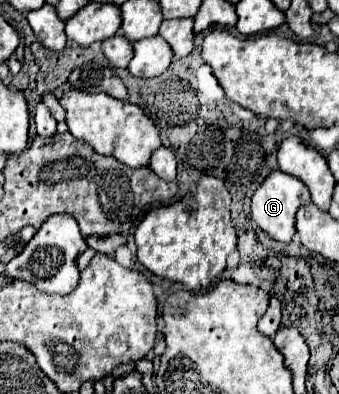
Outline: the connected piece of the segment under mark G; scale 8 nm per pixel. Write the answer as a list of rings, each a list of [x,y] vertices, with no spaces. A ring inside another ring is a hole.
[[[274,170],[262,184],[260,188],[254,192],[252,196],[252,220],[274,240],[278,242],[290,242],[292,236],[296,234],[294,228],[294,214],[302,204],[310,202],[310,190],[306,188],[304,182],[300,182],[298,178],[282,172],[282,170]]]

